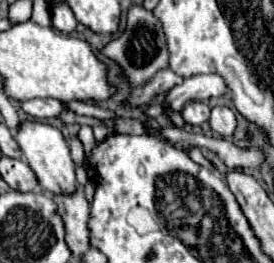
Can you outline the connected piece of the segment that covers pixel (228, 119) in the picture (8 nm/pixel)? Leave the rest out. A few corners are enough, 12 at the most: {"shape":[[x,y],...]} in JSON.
{"shape":[[213,107],[209,125],[215,133],[231,139],[235,113],[229,107]]}

